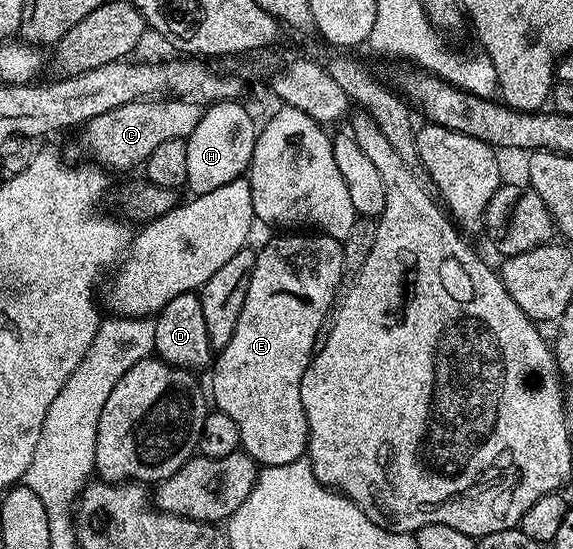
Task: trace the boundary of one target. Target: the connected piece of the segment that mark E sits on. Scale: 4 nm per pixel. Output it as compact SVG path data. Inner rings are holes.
M318 232L284 234L287 234L284 238L275 238L258 247L249 292L245 292L245 304L237 319L237 332L233 332L233 340L218 351L210 371L209 394L214 409L237 424L242 453L248 454L260 467L289 464L307 453L307 421L305 408L301 404L301 376L305 376L317 349L321 331L340 293L339 281L345 275L343 243L340 239Z

